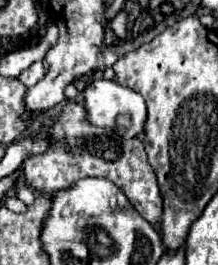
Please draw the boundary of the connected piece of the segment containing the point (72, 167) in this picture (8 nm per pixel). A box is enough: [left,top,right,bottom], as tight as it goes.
[24,102,162,224]

